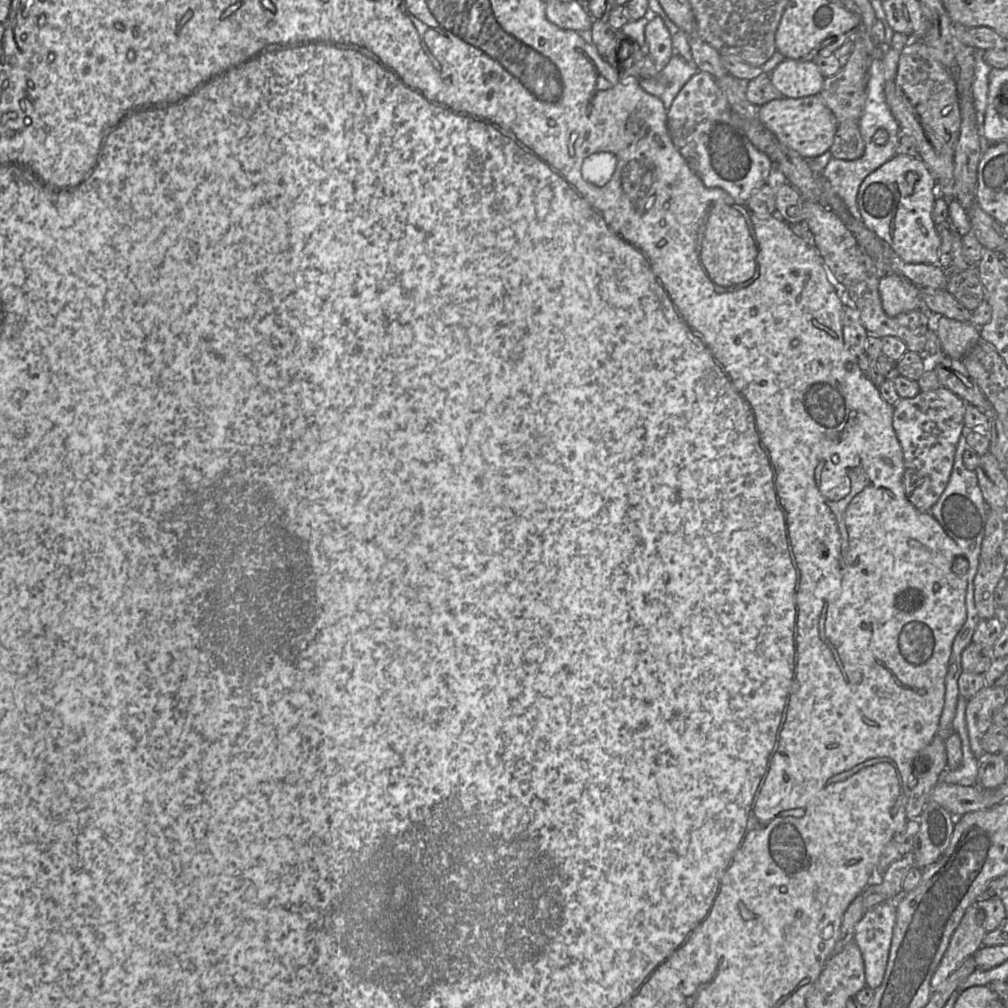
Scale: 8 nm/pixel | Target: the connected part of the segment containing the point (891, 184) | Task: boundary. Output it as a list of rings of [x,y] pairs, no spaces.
[[[895,154],[869,174],[857,195],[860,221],[905,262],[938,265],[940,238],[933,220],[938,183],[918,156]]]

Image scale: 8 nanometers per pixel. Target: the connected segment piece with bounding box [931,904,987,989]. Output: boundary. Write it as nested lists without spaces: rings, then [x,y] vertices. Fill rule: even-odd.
[[[972,904],[966,910],[960,924],[953,933],[949,946],[931,979],[934,989],[962,966],[964,961],[983,946],[985,929],[977,923],[977,907]]]

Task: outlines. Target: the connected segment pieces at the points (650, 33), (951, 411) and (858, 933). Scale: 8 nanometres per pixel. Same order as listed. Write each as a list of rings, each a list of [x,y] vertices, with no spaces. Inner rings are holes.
[[[659,15],[648,22],[644,33],[648,54],[652,57],[657,68],[661,70],[674,53],[670,33]]]
[[[945,387],[921,391],[913,398],[900,398],[894,405],[893,428],[904,457],[903,485],[906,497],[920,512],[929,512],[945,490],[954,464],[956,447],[965,430],[966,402]]]
[[[885,901],[866,911],[856,925],[853,941],[858,945],[863,956],[866,986],[873,990],[879,988],[886,972],[895,923],[896,902]]]

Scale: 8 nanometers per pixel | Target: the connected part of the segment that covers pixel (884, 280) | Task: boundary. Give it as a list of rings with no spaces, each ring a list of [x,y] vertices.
[[[899,274],[883,276],[879,281],[879,294],[883,309],[890,317],[925,309],[921,289]]]

